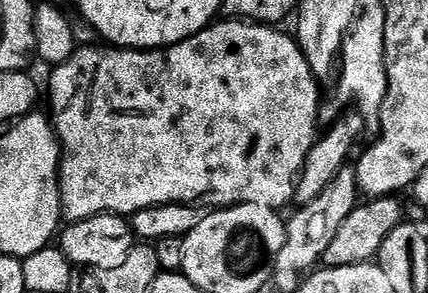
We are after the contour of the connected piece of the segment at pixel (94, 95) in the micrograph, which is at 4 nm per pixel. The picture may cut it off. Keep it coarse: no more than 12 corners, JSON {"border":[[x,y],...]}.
{"border":[[292,34],[78,46],[61,213],[282,209],[319,138]]}

